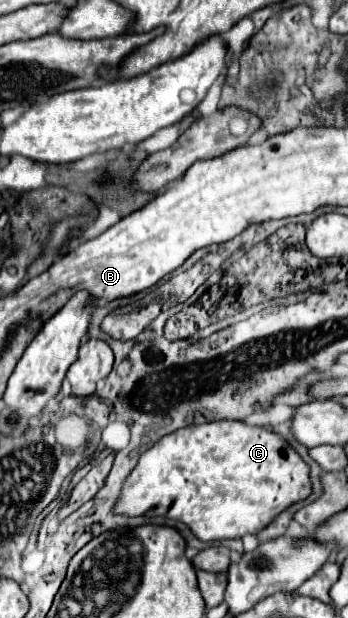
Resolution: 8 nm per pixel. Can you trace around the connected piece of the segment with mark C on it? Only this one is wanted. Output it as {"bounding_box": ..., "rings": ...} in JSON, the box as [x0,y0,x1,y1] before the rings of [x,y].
{"bounding_box":[112,421,308,541],"rings":[[[212,421],[178,429],[150,447],[140,457],[130,477],[126,477],[112,513],[126,517],[142,515],[148,519],[164,517],[168,521],[184,523],[200,541],[222,541],[260,531],[280,511],[308,495],[308,465],[282,437],[264,427],[246,425],[242,421]]]}

